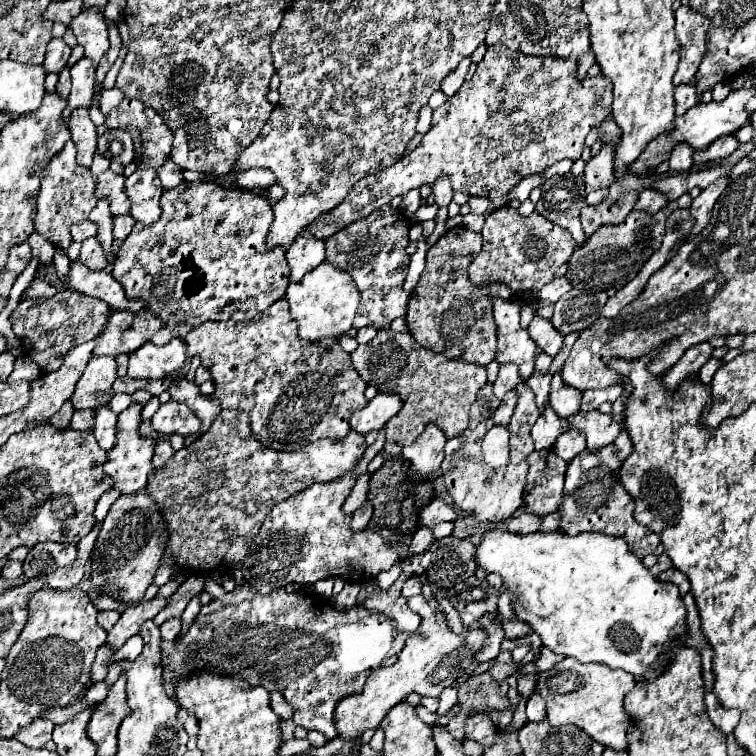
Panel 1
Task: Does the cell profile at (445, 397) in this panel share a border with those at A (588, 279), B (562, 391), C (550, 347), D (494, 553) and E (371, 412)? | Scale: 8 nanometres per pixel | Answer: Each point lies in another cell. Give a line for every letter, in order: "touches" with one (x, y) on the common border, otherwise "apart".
A: apart
B: apart
C: apart
D: apart
E: touches (399, 409)

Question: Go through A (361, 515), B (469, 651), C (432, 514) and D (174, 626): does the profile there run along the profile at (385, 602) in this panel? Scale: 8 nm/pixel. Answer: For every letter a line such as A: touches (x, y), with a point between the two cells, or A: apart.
A: apart
B: touches (416, 613)
C: apart
D: apart

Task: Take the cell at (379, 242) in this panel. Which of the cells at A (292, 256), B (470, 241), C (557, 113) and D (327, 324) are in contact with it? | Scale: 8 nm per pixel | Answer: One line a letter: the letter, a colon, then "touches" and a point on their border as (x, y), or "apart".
A: touches (324, 250)
B: touches (407, 305)
C: touches (356, 220)
D: touches (352, 283)

